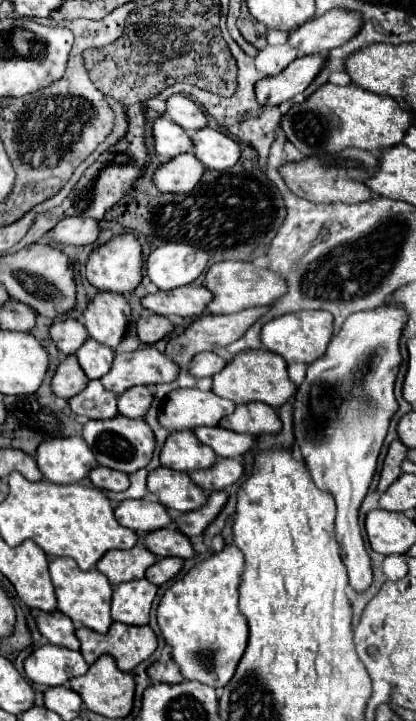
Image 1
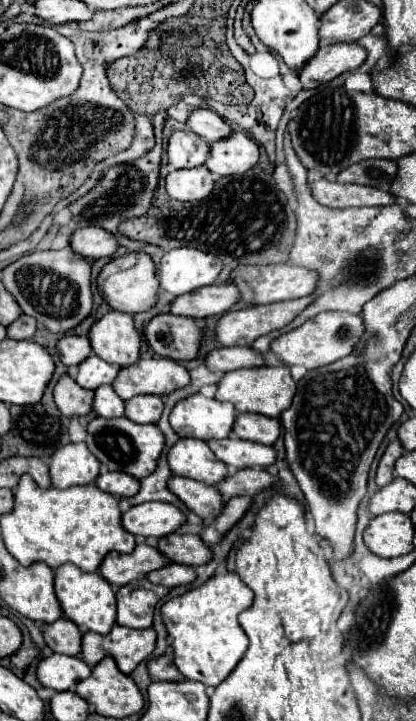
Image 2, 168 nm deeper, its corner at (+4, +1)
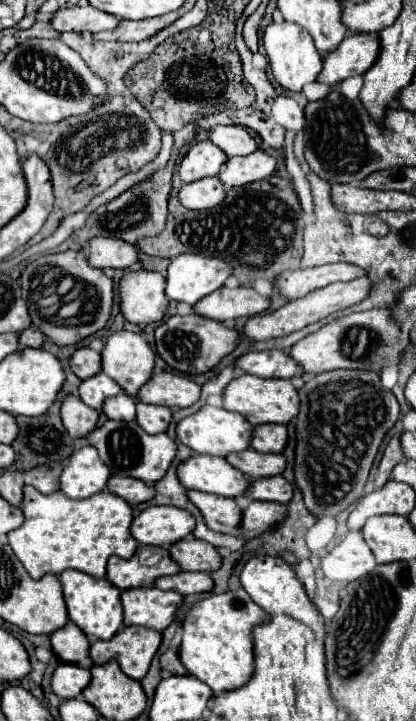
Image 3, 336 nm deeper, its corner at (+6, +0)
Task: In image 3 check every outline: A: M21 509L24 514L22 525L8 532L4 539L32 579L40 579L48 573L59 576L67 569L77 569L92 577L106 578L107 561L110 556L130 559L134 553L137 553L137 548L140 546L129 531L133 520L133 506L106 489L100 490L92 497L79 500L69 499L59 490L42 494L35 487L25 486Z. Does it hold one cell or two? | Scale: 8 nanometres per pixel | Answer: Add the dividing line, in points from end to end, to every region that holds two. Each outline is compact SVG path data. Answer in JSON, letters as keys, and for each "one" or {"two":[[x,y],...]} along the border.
{"A":"one"}

